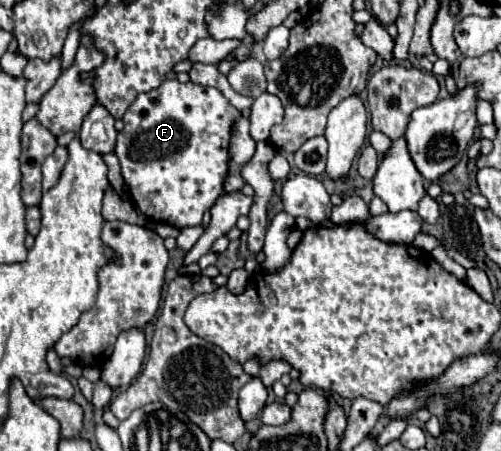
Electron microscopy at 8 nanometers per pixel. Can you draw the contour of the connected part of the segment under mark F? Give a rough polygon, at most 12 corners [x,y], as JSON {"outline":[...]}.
{"outline":[[167,79],[123,115],[137,209],[199,225],[223,193],[221,91]]}

